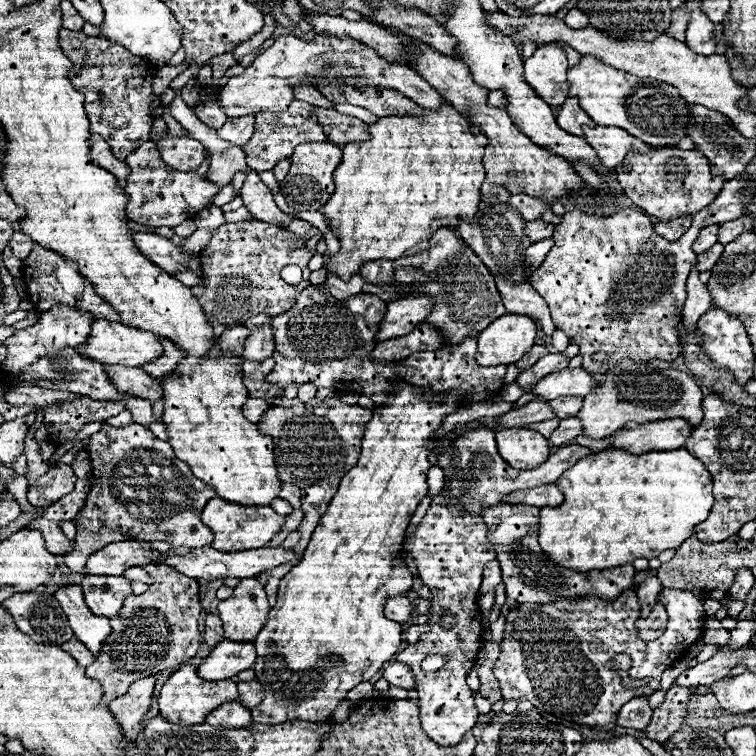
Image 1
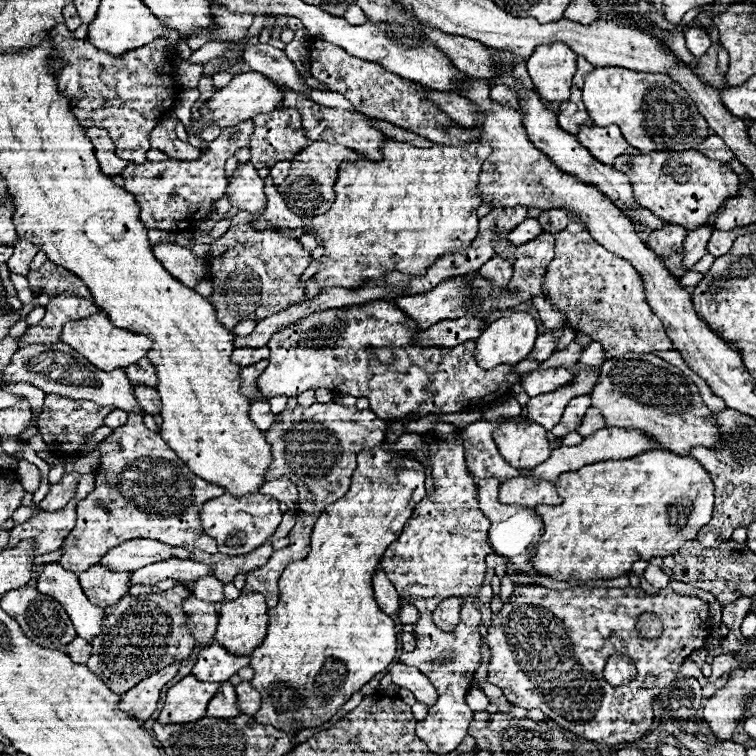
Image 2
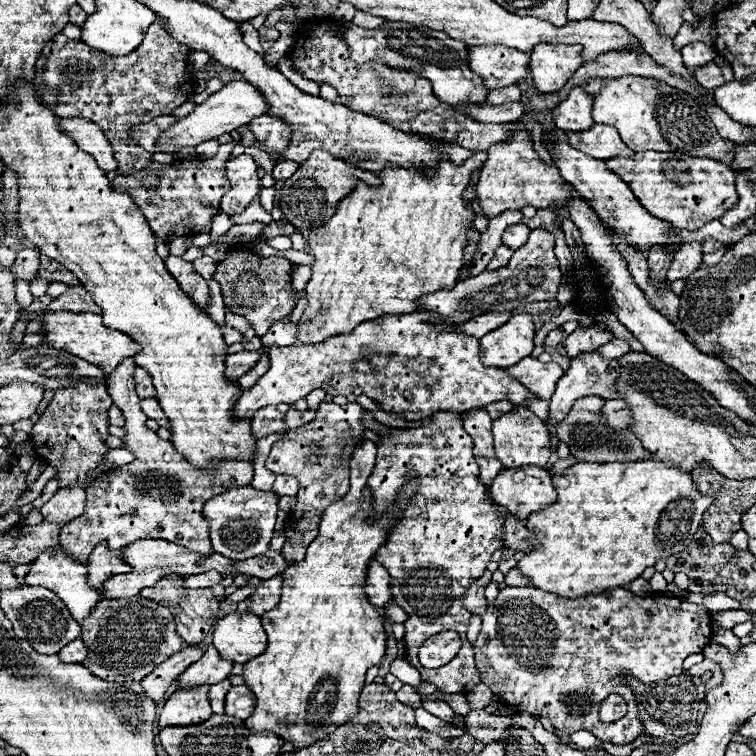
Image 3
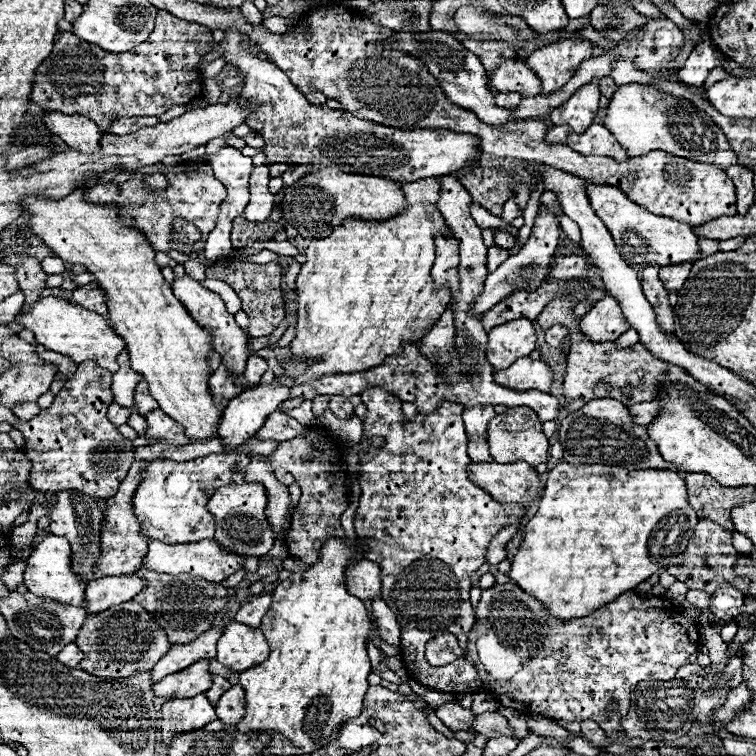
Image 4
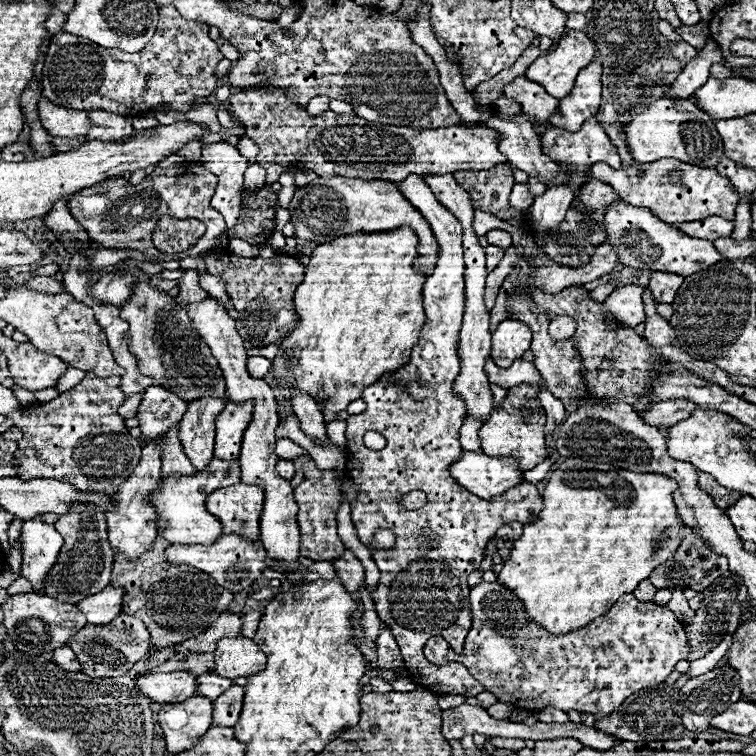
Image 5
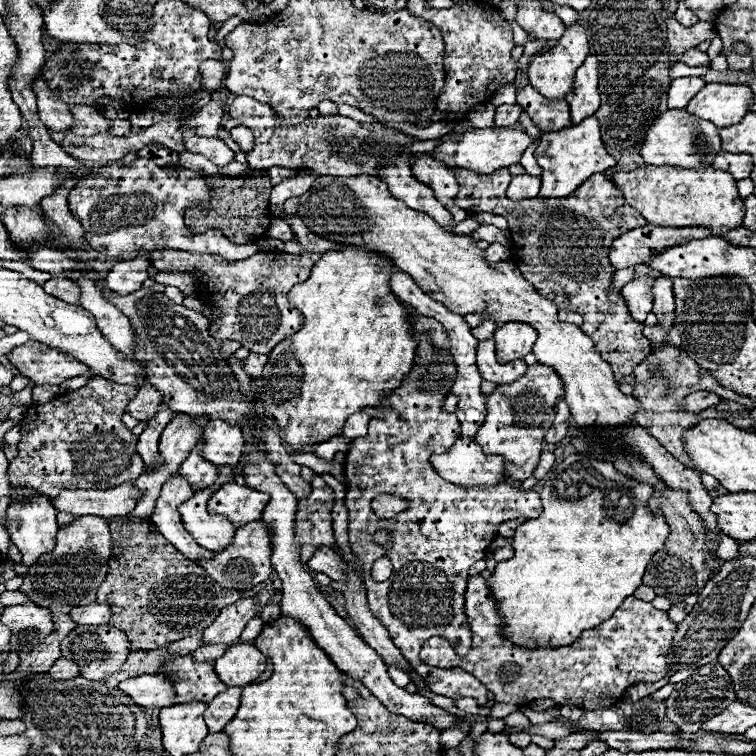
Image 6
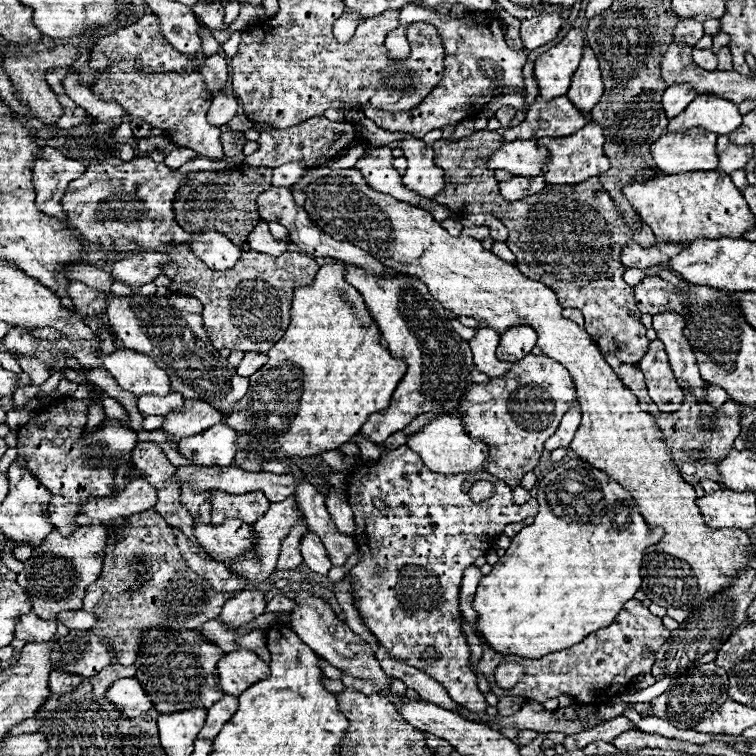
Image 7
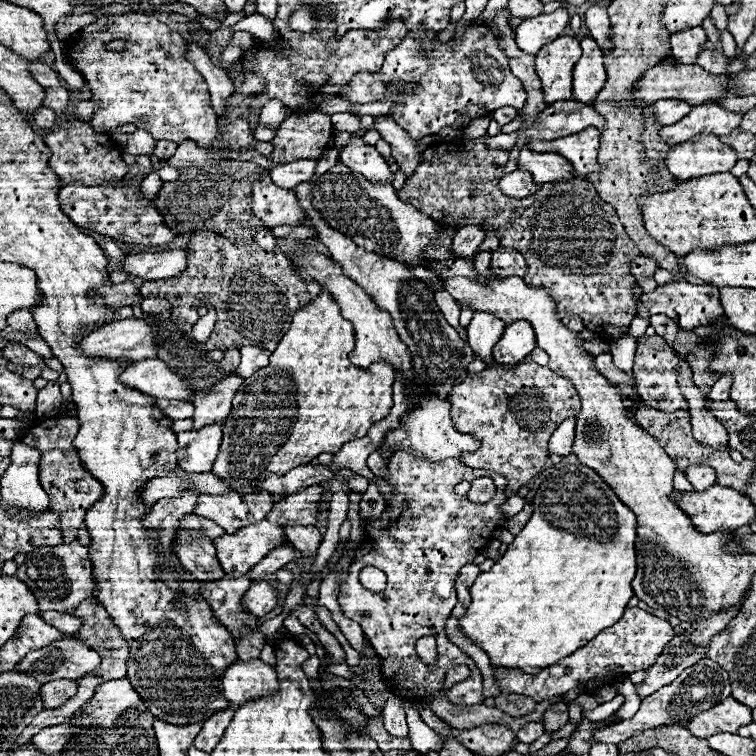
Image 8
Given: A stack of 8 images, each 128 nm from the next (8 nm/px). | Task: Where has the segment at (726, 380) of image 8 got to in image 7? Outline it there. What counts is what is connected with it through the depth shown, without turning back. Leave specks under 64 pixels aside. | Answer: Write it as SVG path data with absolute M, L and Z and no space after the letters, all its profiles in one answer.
M708 386L708 402L714 406L714 408L720 408L726 400L730 400L730 396L726 394L726 390L722 386Z

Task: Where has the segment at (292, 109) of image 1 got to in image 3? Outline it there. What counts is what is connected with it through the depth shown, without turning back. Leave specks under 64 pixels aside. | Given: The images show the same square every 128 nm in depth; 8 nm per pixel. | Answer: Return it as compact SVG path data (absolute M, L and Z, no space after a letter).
M264 114L254 118L248 128L254 132L258 142L262 142L270 152L276 152L278 156L290 144L290 126L278 118Z

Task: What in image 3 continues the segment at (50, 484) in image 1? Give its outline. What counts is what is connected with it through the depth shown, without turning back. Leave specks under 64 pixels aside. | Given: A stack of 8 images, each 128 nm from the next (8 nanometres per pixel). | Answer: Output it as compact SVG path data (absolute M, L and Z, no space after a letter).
M80 486L74 488L62 488L58 490L40 510L46 522L56 522L56 524L68 524L80 514L84 514L86 508L86 492Z

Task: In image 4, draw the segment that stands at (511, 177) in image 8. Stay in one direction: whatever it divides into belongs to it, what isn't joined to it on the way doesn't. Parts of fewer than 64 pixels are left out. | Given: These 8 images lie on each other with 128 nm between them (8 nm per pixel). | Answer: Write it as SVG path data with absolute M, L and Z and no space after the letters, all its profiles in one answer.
M512 196L506 204L504 204L504 210L502 210L502 220L504 222L512 222L514 218L518 218L518 216L522 216L522 208L518 206L518 202L516 202L516 198Z

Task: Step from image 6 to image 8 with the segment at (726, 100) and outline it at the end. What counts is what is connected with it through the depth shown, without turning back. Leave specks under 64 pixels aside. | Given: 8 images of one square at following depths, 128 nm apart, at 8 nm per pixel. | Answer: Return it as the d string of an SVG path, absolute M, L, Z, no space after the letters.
M702 104L694 106L690 114L686 114L680 122L660 128L660 138L668 146L678 146L682 142L692 142L700 134L714 134L724 136L738 128L742 114L728 112L718 104Z

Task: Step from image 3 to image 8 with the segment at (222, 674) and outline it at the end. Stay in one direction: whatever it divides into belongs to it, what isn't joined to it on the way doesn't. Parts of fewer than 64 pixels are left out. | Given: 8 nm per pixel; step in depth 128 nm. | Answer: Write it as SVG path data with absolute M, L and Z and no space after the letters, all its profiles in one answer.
M126 678L108 680L96 686L94 696L74 714L74 718L78 720L76 724L84 728L108 728L122 712L140 702L140 696Z

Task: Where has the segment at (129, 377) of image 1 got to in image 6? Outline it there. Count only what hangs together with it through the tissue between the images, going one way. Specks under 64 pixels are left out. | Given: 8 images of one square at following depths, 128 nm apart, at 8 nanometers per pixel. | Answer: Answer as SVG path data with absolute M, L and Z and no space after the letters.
M174 474L172 478L168 478L168 482L162 486L162 494L160 498L156 500L156 508L152 512L152 522L156 524L158 532L170 540L170 544L180 552L184 554L188 560L200 564L200 560L210 560L210 556L214 556L212 552L200 548L192 536L188 536L188 532L184 530L184 524L180 520L180 512L178 512L178 506L192 498L192 488L190 484L180 476L180 474Z

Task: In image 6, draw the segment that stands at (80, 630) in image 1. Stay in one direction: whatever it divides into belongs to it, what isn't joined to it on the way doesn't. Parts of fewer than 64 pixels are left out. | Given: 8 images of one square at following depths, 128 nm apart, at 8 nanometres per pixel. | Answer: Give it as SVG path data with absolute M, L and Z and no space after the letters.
M16 486L16 502L10 502L10 506L6 510L4 528L8 530L10 540L16 544L16 548L22 552L22 564L26 564L26 566L34 564L38 560L38 556L52 552L54 542L56 542L56 532L58 532L56 514L58 514L58 510L52 508L46 494L36 492L32 488Z

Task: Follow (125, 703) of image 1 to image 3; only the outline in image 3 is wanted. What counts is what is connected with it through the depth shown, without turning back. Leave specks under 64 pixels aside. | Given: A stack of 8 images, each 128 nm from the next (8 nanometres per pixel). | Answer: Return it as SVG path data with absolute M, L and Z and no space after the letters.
M188 644L184 646L180 652L172 654L168 660L164 660L162 664L158 664L144 680L144 694L148 698L152 698L154 702L160 702L164 698L164 692L168 690L168 686L176 680L176 676L180 676L180 672L184 672L184 668L188 668L188 664L194 664L196 660L200 660L200 656L204 654L206 648L198 646L198 644Z

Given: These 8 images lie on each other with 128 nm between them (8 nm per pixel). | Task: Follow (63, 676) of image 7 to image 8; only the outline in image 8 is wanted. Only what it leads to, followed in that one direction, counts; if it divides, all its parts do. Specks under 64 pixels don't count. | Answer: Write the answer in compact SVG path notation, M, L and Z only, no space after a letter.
M54 680L40 688L40 698L44 702L44 710L54 710L62 706L66 700L70 700L76 694L78 684L72 680Z

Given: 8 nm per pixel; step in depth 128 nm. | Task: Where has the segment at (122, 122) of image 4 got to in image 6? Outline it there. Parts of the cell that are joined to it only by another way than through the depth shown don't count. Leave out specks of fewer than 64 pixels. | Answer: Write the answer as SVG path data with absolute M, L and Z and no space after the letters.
M70 104L70 112L74 116L74 126L70 132L78 136L92 136L96 132L108 132L110 130L110 120L104 118L98 110L92 106L82 106L82 104Z

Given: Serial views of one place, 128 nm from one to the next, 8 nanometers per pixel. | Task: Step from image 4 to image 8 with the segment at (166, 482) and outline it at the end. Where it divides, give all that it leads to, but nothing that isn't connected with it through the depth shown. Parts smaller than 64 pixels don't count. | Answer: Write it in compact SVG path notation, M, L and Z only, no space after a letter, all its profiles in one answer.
M270 520L256 522L238 530L236 534L224 534L214 540L218 560L226 574L242 576L256 566L274 548L286 546L288 540L280 524Z

